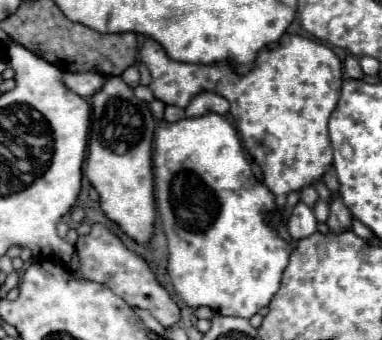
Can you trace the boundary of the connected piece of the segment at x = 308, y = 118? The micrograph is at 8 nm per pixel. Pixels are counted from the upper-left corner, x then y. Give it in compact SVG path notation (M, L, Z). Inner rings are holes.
M285 35L285 45L277 49L263 47L257 53L247 75L239 75L231 61L213 65L173 61L155 39L147 39L139 55L153 77L149 89L165 105L185 109L199 91L215 91L227 97L243 143L263 169L263 183L275 195L277 207L285 205L289 191L311 185L331 167L333 149L327 121L341 95L343 67L327 45L299 35Z

